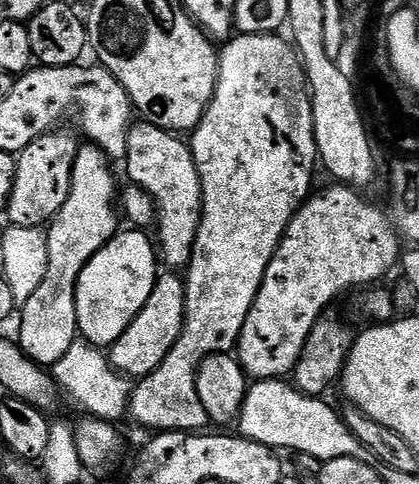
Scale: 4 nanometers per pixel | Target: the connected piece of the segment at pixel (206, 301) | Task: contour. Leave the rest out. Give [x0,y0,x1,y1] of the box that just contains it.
[128,32,318,434]

